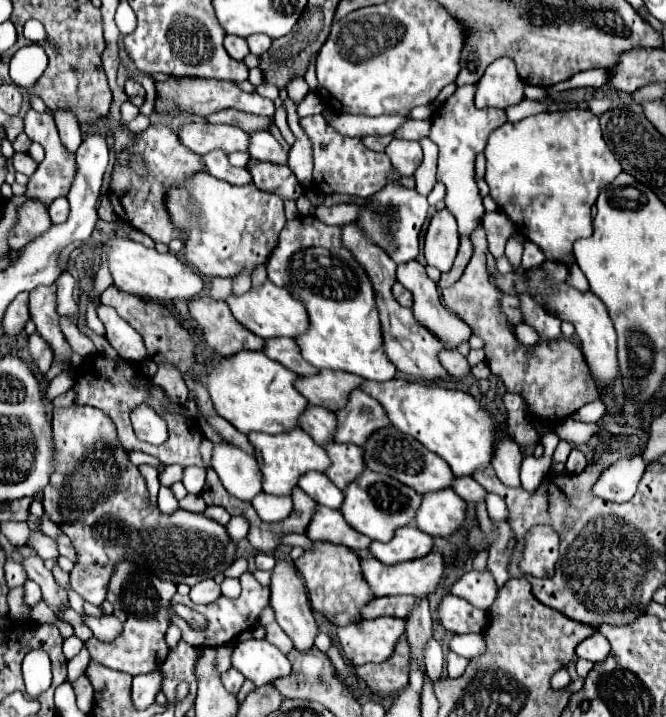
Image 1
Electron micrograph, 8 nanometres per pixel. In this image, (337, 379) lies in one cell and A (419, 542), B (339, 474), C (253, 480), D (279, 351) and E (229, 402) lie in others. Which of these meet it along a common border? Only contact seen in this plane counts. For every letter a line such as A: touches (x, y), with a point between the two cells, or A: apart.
A: apart
B: apart
C: apart
D: touches (308, 374)
E: touches (298, 391)

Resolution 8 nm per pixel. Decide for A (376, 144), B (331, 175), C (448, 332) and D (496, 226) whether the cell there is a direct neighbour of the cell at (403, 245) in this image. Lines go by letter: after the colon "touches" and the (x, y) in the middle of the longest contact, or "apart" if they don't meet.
A: apart
B: touches (381, 188)
C: touches (406, 262)
D: apart

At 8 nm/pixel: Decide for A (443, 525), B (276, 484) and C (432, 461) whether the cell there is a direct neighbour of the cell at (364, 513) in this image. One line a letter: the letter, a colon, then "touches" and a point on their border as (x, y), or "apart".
A: touches (417, 508)
B: apart
C: touches (395, 479)

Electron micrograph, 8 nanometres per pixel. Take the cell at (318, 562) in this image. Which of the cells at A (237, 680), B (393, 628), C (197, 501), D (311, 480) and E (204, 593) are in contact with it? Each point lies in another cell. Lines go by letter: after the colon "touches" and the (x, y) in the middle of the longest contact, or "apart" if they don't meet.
A: apart
B: touches (348, 623)
C: apart
D: apart
E: apart

